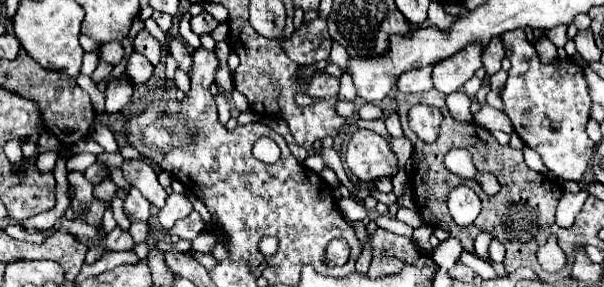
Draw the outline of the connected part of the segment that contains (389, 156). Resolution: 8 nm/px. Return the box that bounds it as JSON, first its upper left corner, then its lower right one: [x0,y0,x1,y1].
[345,129,397,181]

